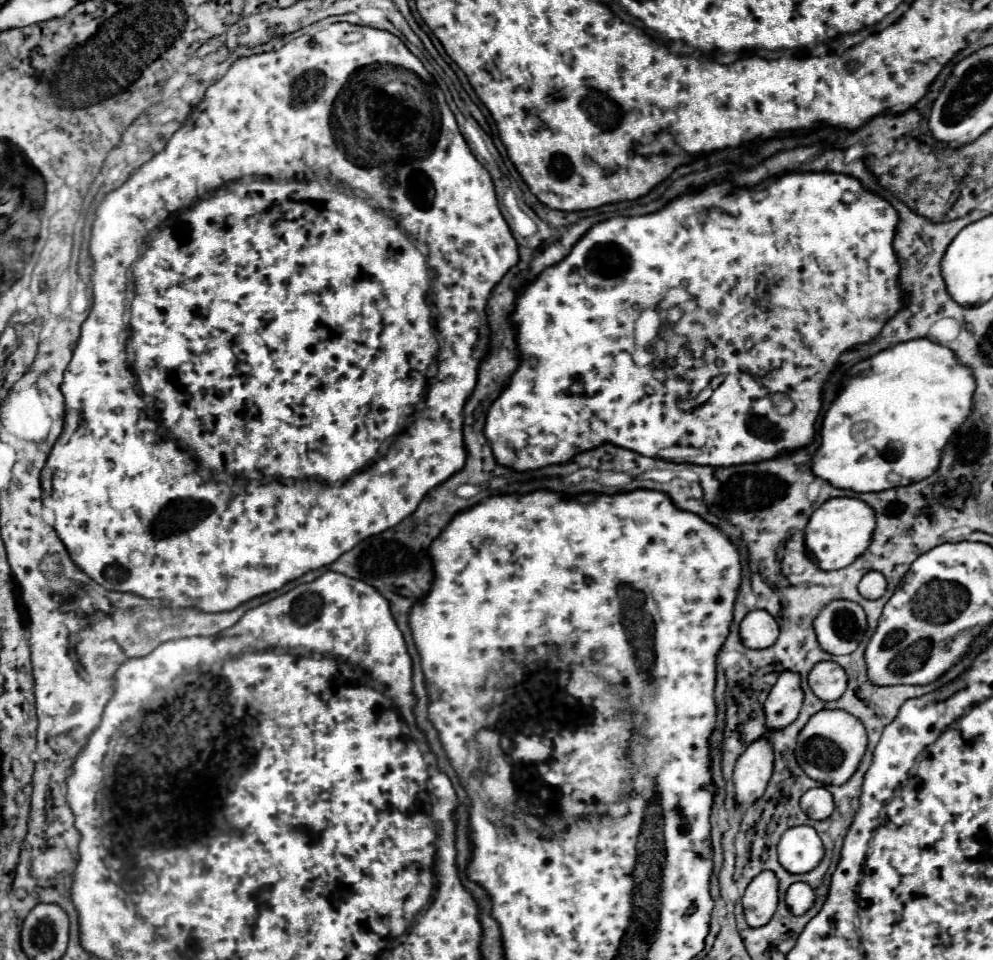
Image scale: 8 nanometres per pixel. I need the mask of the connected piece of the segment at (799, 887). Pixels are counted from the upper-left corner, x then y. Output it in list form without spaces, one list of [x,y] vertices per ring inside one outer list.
[[[797,882],[797,884],[789,886],[789,890],[785,894],[785,902],[787,902],[791,914],[801,916],[801,914],[805,914],[813,906],[815,892],[813,892],[813,888],[809,884]]]

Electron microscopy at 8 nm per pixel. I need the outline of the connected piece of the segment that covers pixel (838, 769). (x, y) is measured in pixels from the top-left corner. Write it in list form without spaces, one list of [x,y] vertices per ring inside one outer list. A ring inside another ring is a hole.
[[[821,710],[813,714],[807,726],[803,726],[803,730],[799,732],[795,758],[809,778],[821,784],[845,784],[857,770],[859,760],[865,754],[865,748],[867,732],[855,716],[843,710]]]

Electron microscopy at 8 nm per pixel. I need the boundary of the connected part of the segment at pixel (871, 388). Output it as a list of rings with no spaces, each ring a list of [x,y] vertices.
[[[919,338],[885,348],[861,360],[843,376],[843,388],[823,416],[821,446],[811,458],[811,472],[835,488],[853,492],[881,492],[929,478],[939,466],[943,446],[969,416],[973,392],[971,370],[959,364],[947,346]]]

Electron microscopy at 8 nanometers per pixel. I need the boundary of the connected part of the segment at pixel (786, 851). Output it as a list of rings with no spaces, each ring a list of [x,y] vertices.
[[[793,826],[783,832],[777,854],[787,872],[803,874],[813,870],[823,858],[823,844],[811,826]]]

